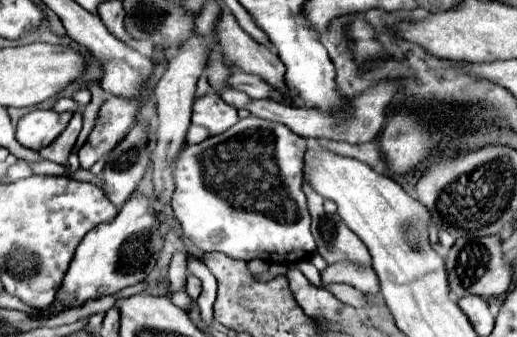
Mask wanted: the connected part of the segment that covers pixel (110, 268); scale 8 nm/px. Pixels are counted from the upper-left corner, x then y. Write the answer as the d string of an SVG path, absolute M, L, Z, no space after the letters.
M134 193L120 209L116 219L112 223L102 223L94 227L82 243L76 249L76 255L70 263L70 269L64 275L64 281L58 289L58 301L54 305L38 309L38 315L28 313L32 319L48 319L54 317L66 309L82 307L90 299L98 299L104 295L118 293L124 287L136 285L146 279L146 275L154 269L160 249L162 249L162 235L158 231L160 221L154 217L152 207L146 203L146 199L138 193Z

